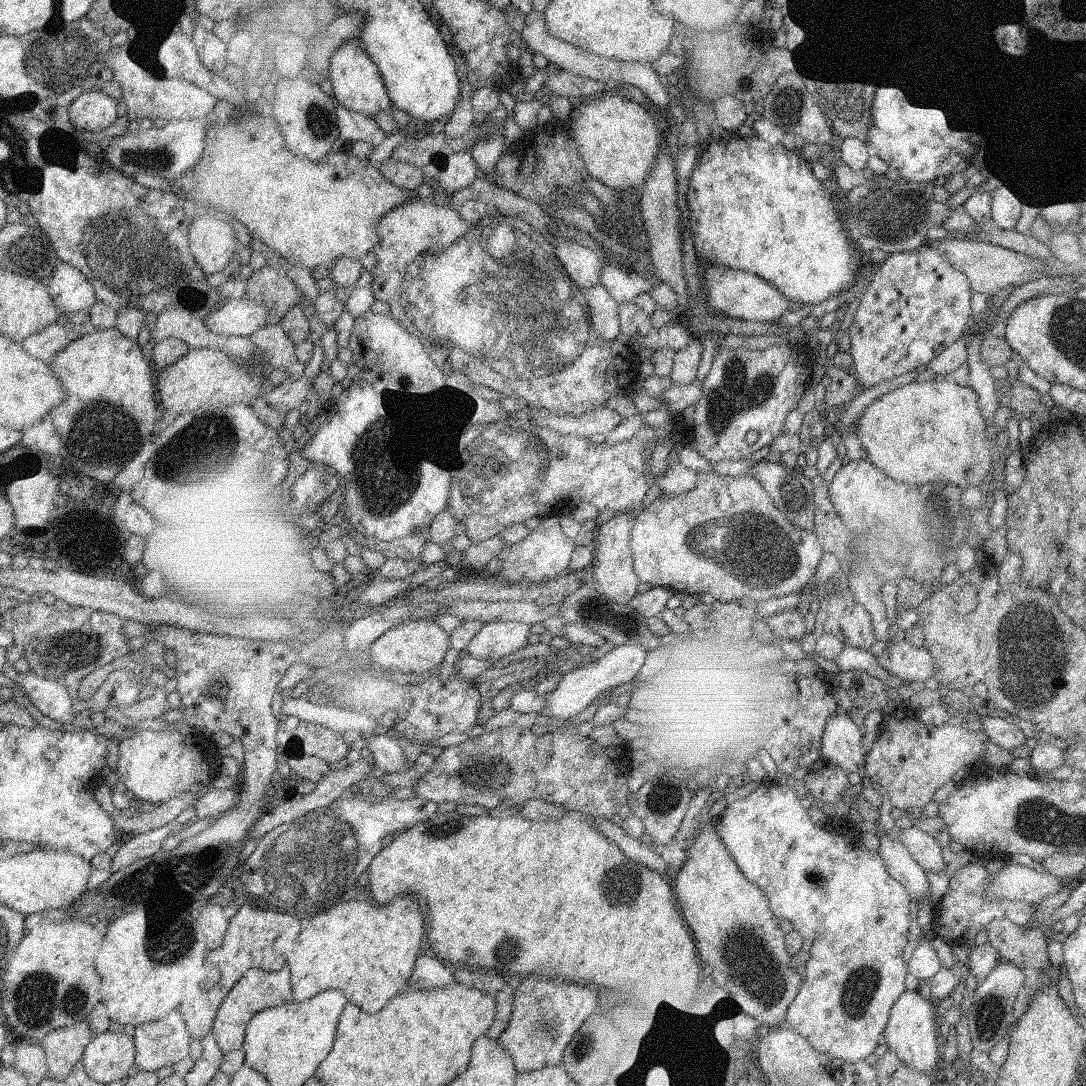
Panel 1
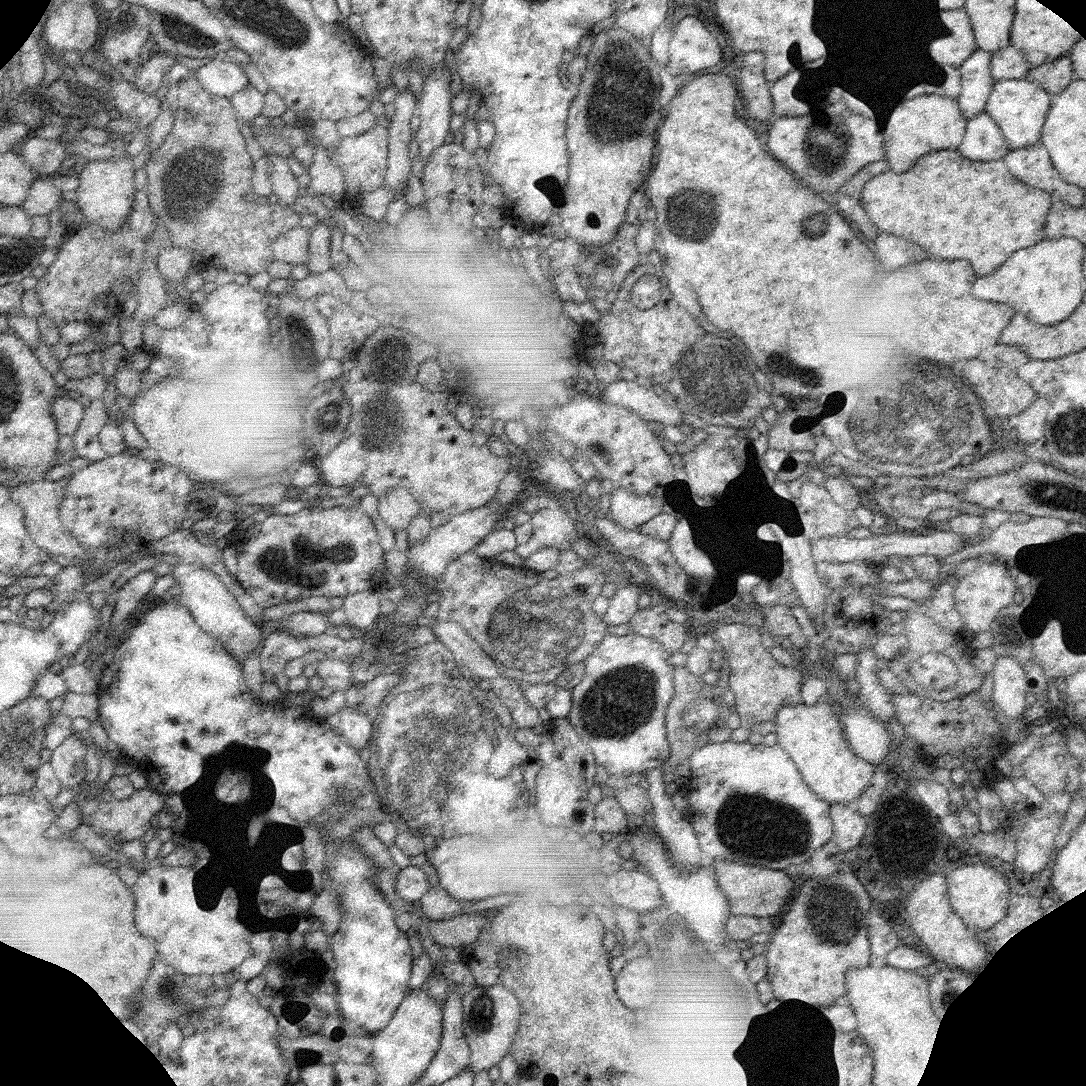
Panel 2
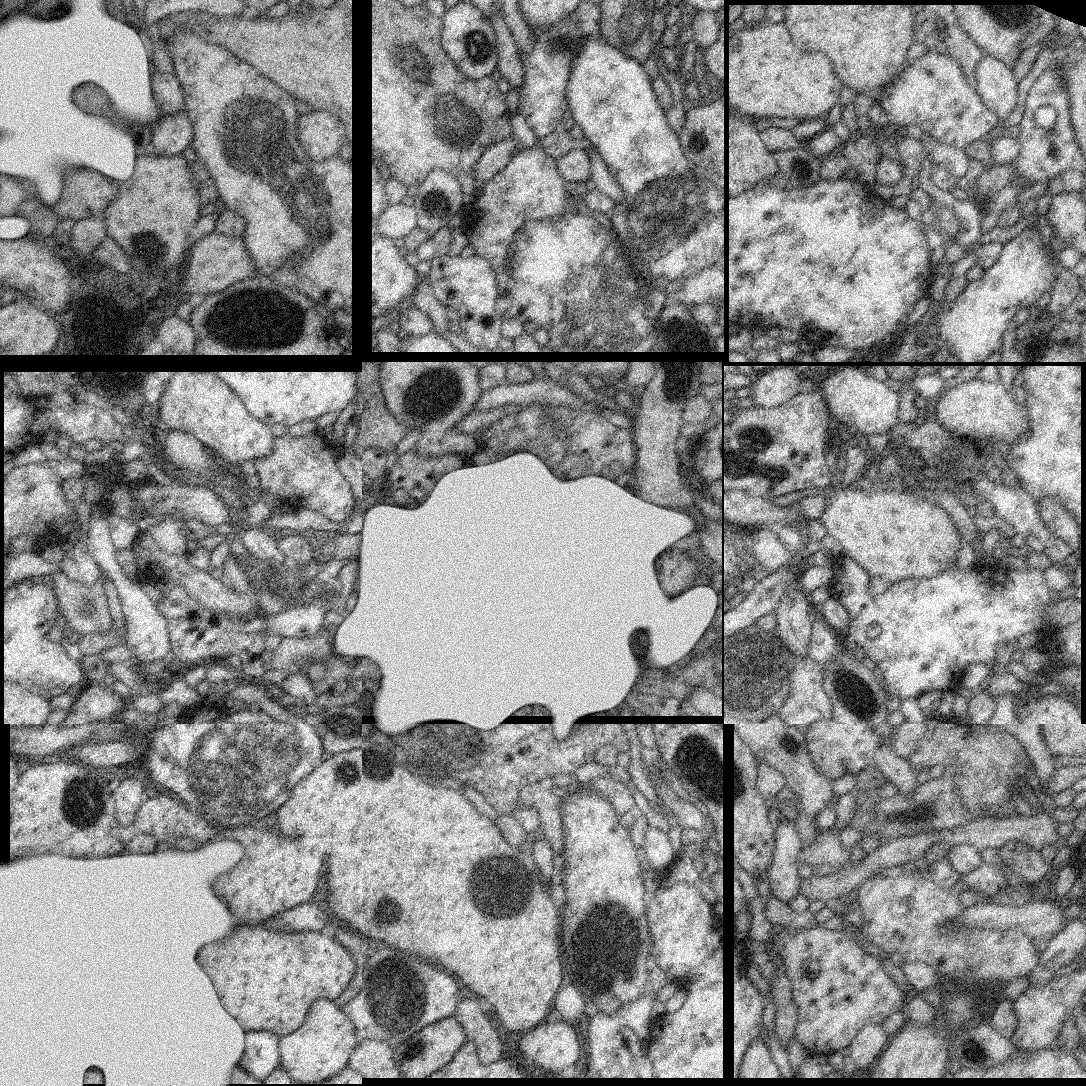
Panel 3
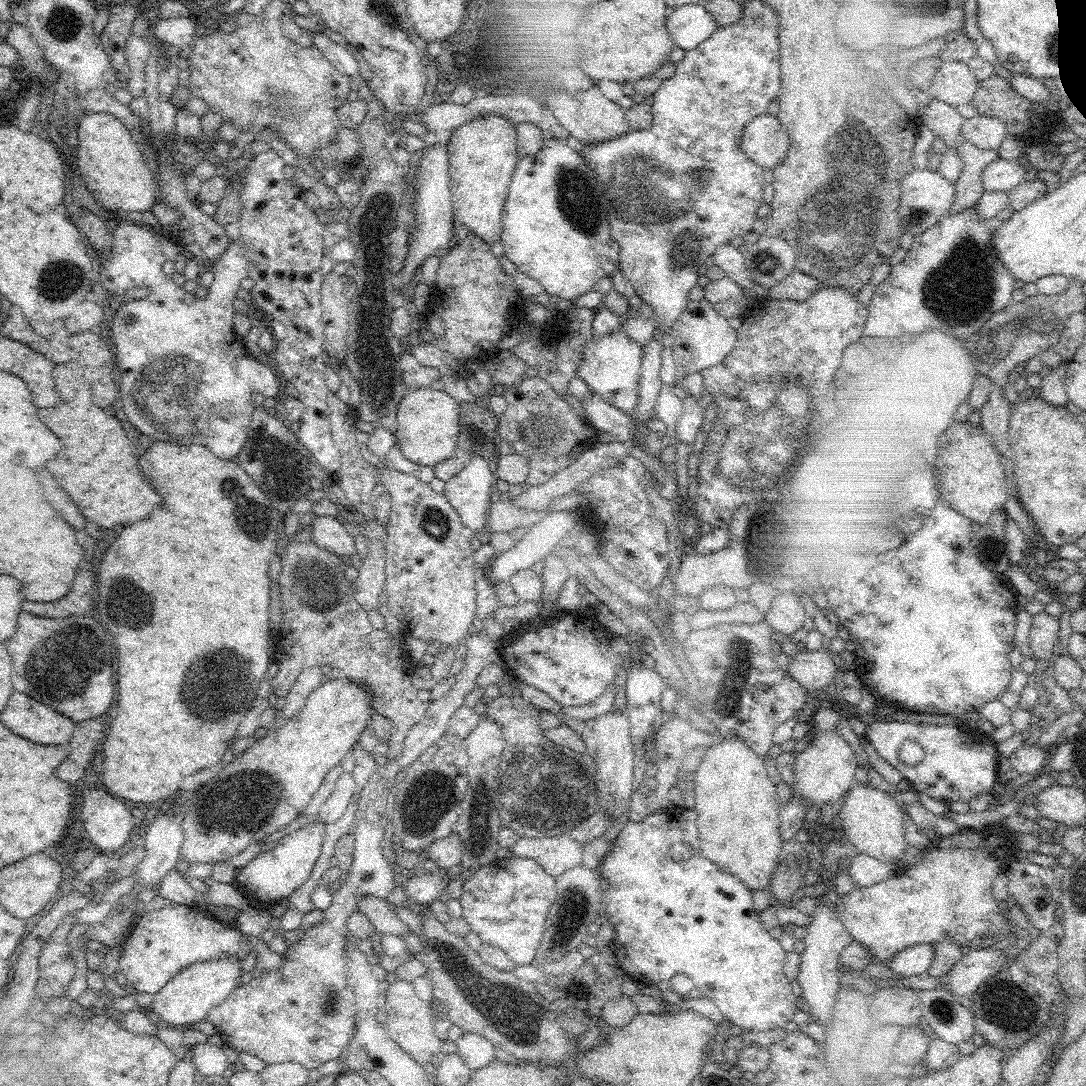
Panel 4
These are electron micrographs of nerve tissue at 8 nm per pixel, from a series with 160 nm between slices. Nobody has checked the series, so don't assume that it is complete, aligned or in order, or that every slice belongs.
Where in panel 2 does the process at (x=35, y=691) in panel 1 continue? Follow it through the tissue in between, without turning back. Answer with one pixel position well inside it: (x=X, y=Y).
(x=1009, y=688)

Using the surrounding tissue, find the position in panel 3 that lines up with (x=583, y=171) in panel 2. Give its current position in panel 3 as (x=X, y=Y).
(x=620, y=897)

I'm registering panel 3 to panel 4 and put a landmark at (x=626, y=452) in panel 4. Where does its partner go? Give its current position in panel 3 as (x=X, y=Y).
(x=513, y=411)

